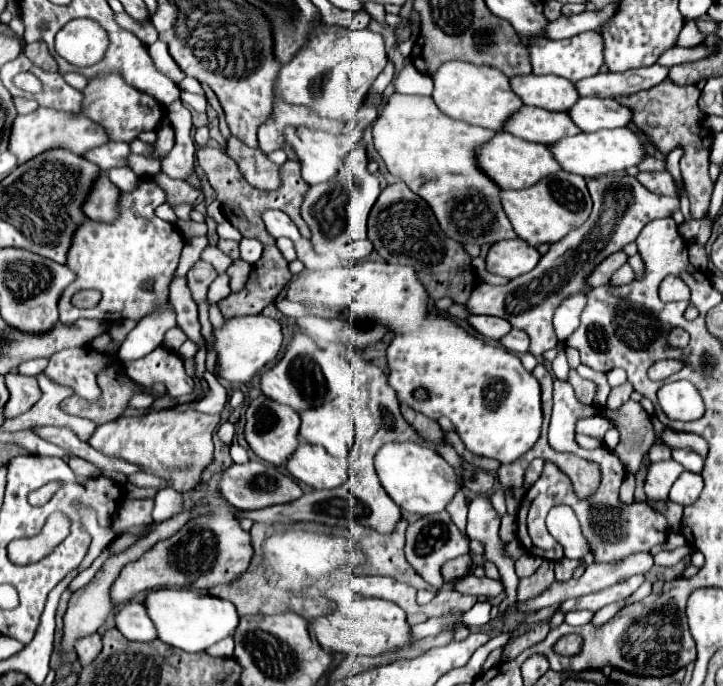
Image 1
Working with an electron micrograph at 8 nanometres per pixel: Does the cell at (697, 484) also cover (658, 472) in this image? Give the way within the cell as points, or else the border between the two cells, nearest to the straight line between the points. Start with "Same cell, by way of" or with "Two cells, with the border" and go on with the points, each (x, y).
Two cells, with the border (668, 500), (669, 489), (673, 486), (673, 483), (681, 476), (681, 473), (683, 473), (684, 470)

